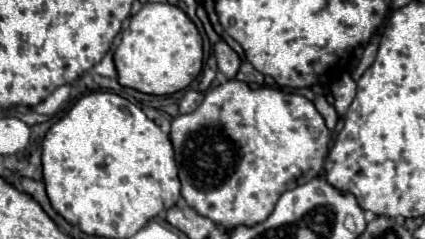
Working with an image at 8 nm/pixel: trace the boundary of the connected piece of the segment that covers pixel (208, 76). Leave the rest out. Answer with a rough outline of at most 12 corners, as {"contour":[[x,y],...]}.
{"contour":[[213,52],[205,62],[203,80],[199,82],[199,90],[209,88],[215,74],[217,64]]}

